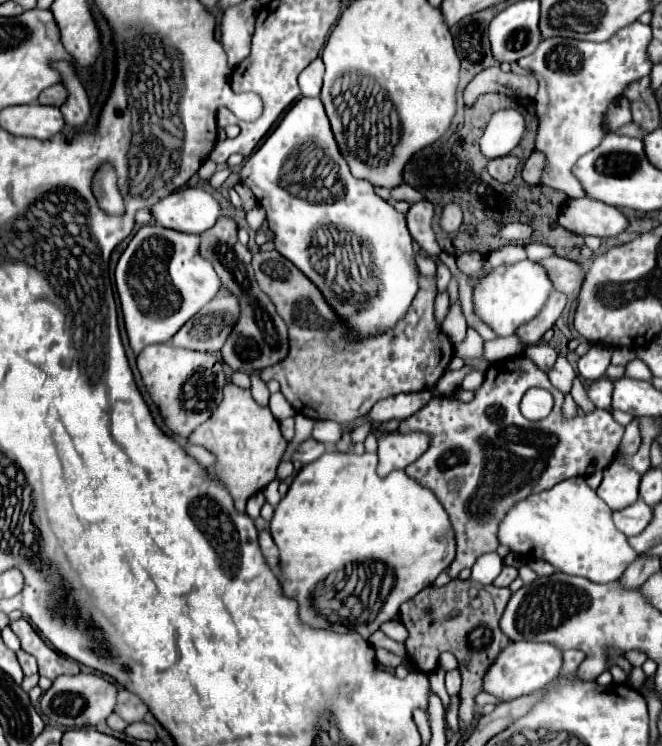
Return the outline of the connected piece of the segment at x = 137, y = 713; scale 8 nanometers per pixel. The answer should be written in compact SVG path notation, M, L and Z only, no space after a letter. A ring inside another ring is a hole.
M120 690L118 692L118 706L116 706L116 714L120 714L126 722L140 722L144 720L148 712L148 706L140 700L140 696L136 696L134 692L128 690Z

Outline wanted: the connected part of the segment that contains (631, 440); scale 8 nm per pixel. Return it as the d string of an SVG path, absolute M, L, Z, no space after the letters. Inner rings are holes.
M634 418L628 426L626 426L626 434L622 438L622 446L620 446L620 452L626 452L626 454L634 454L640 446L640 422Z

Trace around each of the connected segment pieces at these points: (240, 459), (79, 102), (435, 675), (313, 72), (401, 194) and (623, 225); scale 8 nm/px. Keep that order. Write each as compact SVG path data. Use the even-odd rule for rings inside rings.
M228 382L224 386L224 400L202 426L198 426L190 438L192 444L208 448L216 456L214 470L234 498L234 504L244 512L246 502L252 494L264 490L276 478L276 466L282 462L288 442L280 434L278 420L270 408L262 408L254 402L250 390L242 390Z
M60 66L60 70L64 70L64 86L70 92L68 102L60 108L64 114L64 120L68 126L72 128L82 128L88 120L90 120L90 104L88 104L88 96L80 84L80 80L76 78L76 74L72 74L72 70L66 70L68 66Z
M438 668L430 674L430 686L432 686L432 692L442 698L442 702L448 700L448 694L446 694L446 688L444 688L444 670L442 668Z
M316 58L312 64L306 66L306 70L298 76L298 84L300 84L302 96L320 96L322 74L324 74L322 58Z
M402 184L402 186L398 186L398 188L392 190L392 198L394 198L394 200L406 200L406 202L410 202L410 204L416 204L416 202L424 200L424 194L418 192L416 188L408 186L408 184Z
M570 198L560 214L560 226L582 234L612 238L630 228L630 220L618 208L592 198Z

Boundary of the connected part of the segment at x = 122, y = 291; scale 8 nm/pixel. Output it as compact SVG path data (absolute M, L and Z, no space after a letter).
M142 226L116 264L116 290L124 314L130 346L138 354L144 346L168 342L222 288L212 264L200 256L200 236L164 226Z

